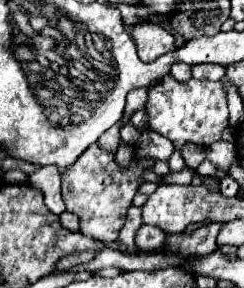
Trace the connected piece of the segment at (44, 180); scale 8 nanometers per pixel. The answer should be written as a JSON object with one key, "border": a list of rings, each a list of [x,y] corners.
{"border":[[[45,166],[29,174],[31,186],[37,186],[45,194],[45,206],[53,214],[63,214],[65,204],[61,198],[61,176],[55,166]]]}

